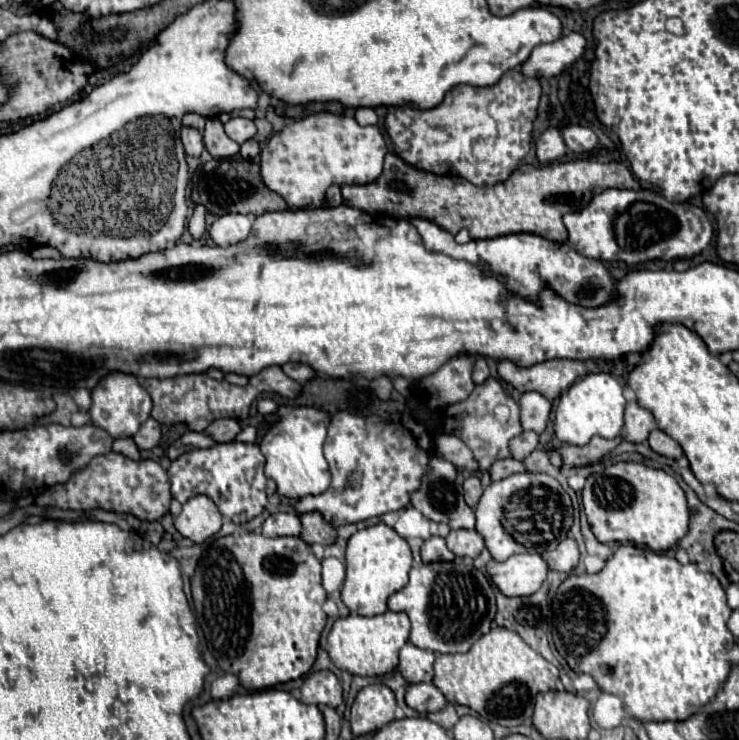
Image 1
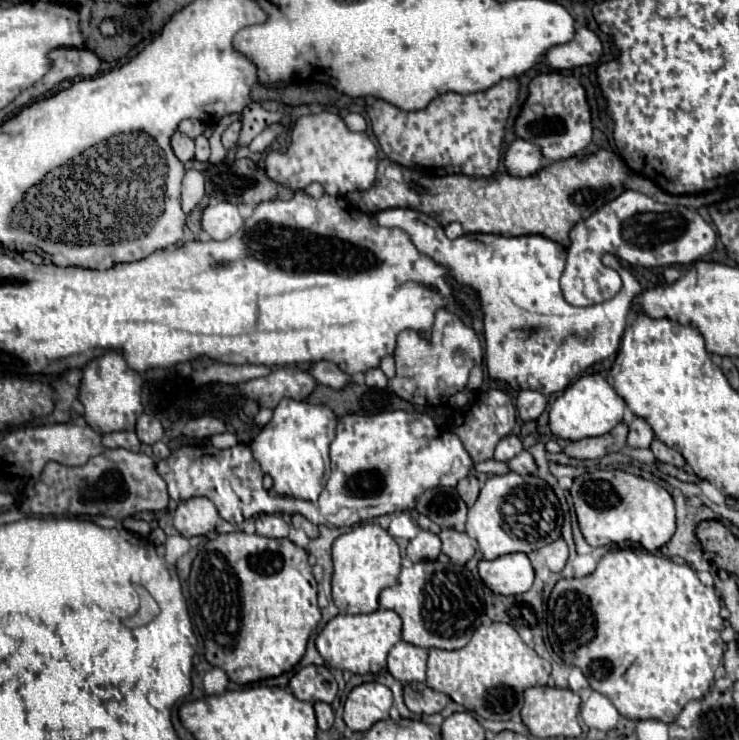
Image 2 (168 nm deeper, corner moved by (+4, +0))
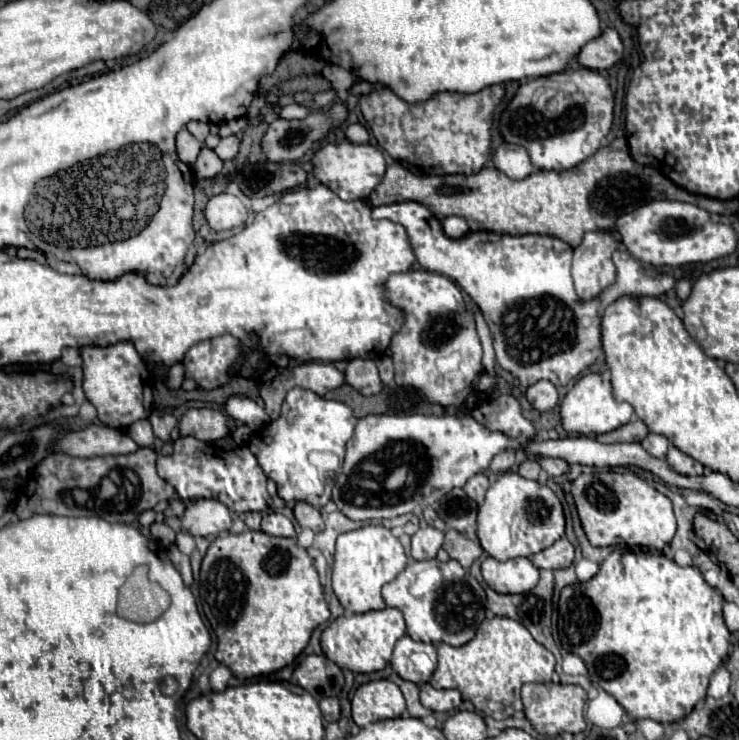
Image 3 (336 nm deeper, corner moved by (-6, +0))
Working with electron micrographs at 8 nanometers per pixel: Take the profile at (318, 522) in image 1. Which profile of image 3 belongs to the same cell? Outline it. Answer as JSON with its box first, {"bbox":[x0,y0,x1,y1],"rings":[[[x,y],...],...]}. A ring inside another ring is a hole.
{"bbox":[293,502,325,532],"rings":[[[297,502],[293,512],[295,512],[295,520],[299,522],[301,528],[311,528],[313,532],[323,532],[325,524],[323,524],[321,512],[317,508],[309,506],[307,502]]]}

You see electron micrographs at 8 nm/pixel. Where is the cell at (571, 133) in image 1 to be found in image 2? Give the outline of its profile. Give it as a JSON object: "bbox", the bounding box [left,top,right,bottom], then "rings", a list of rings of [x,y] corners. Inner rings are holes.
{"bbox":[515,74,593,162],"rings":[[[539,74],[529,82],[529,96],[515,118],[515,136],[525,142],[535,142],[541,148],[541,156],[547,162],[559,162],[581,152],[593,136],[591,108],[587,104],[587,92],[579,78],[563,74]]]}

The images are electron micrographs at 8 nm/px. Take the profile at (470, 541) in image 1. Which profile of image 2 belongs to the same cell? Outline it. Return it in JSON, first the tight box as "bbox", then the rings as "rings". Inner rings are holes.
{"bbox":[439,530,475,564],"rings":[[[441,530],[439,532],[439,538],[441,538],[441,548],[443,552],[449,556],[449,560],[453,564],[465,564],[467,560],[473,558],[475,554],[475,540],[471,540],[465,532],[457,532],[457,530]]]}

